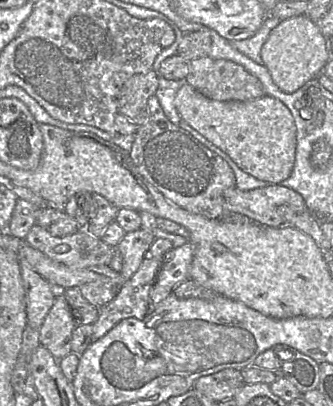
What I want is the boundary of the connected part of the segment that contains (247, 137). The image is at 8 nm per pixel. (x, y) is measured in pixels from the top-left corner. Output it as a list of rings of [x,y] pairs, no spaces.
[[[186,83],[178,90],[174,104],[182,120],[225,152],[247,174],[272,185],[279,185],[290,176],[295,162],[296,126],[291,112],[280,100],[265,95],[245,102],[215,101],[203,96]]]

